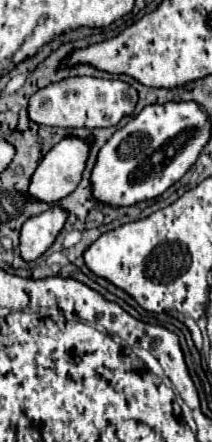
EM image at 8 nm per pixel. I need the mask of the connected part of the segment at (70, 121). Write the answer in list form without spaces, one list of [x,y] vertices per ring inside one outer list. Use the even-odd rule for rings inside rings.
[[[67,77],[39,89],[29,99],[29,117],[39,125],[51,127],[113,127],[123,117],[135,111],[139,101],[137,89],[121,79],[97,79],[97,77]]]

